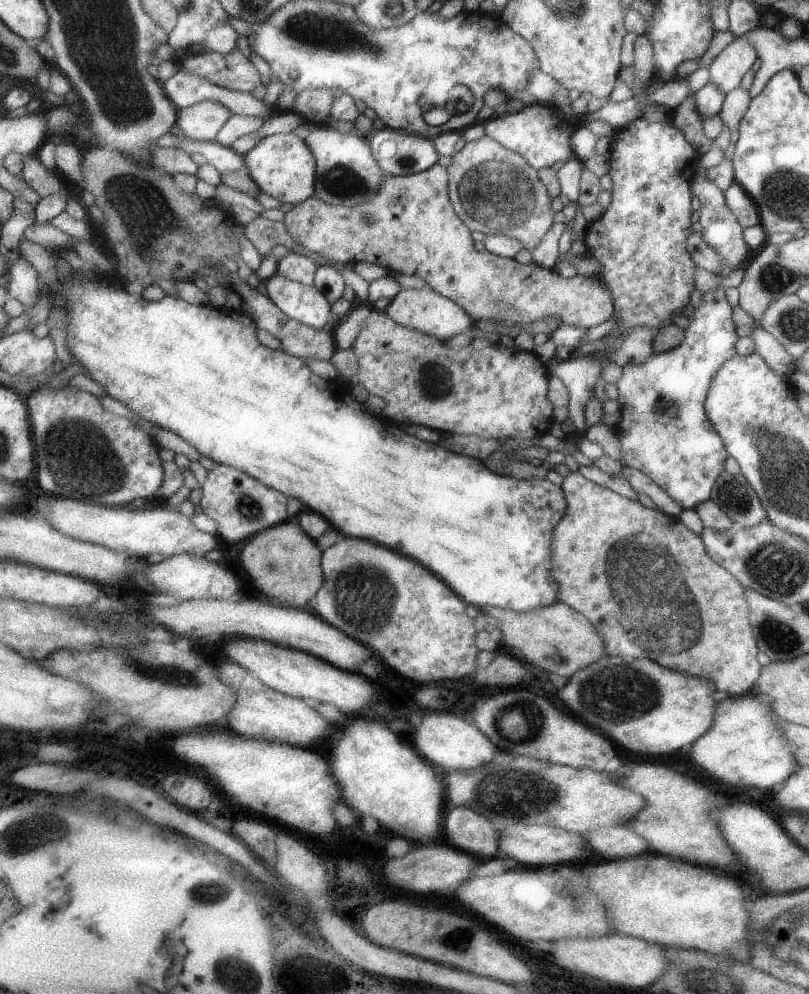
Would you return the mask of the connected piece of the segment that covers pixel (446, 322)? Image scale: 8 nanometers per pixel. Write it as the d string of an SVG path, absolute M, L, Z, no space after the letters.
M432 287L418 290L401 289L385 311L398 324L412 330L431 334L443 341L450 341L455 336L474 329L475 321L469 315L469 312L466 312L458 303L455 303L448 297L438 294Z

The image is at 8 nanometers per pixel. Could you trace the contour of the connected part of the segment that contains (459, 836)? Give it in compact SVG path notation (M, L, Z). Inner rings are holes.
M453 807L447 813L444 841L473 854L493 859L501 854L500 829L486 815L468 807Z

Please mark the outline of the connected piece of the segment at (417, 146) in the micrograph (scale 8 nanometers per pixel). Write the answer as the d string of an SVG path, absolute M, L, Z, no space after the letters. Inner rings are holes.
M388 126L383 130L379 130L373 136L370 146L382 170L386 174L391 174L391 176L409 176L423 173L435 166L440 156L433 139L409 133L405 130L394 130Z

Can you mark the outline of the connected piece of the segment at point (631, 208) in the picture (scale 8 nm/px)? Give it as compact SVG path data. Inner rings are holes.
M635 118L614 130L611 150L607 157L608 174L612 181L611 202L597 220L588 223L583 234L587 256L599 262L599 277L610 288L617 318L615 330L606 338L615 338L633 326L645 326L654 332L672 324L673 314L682 314L694 288L696 265L685 250L685 240L691 232L691 182L701 156L687 142L687 138L673 126L671 120L647 122Z

